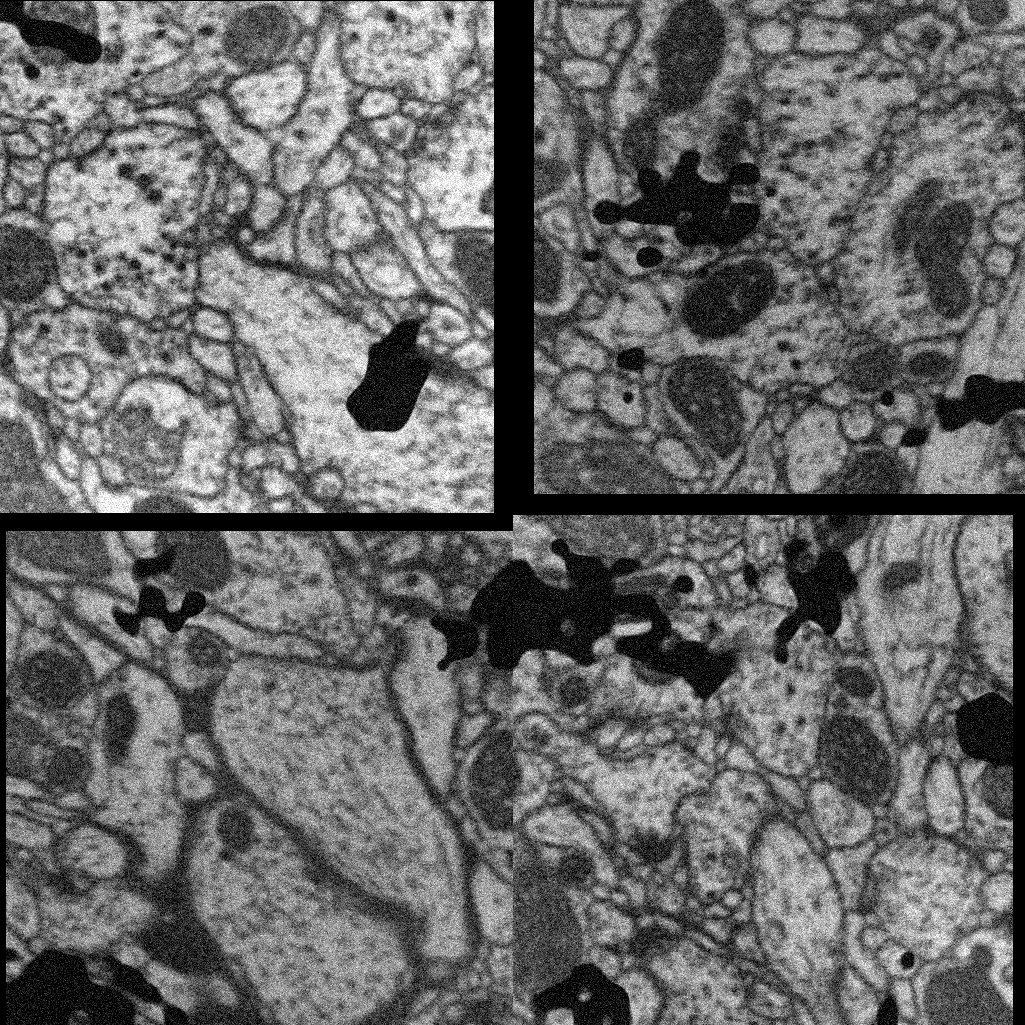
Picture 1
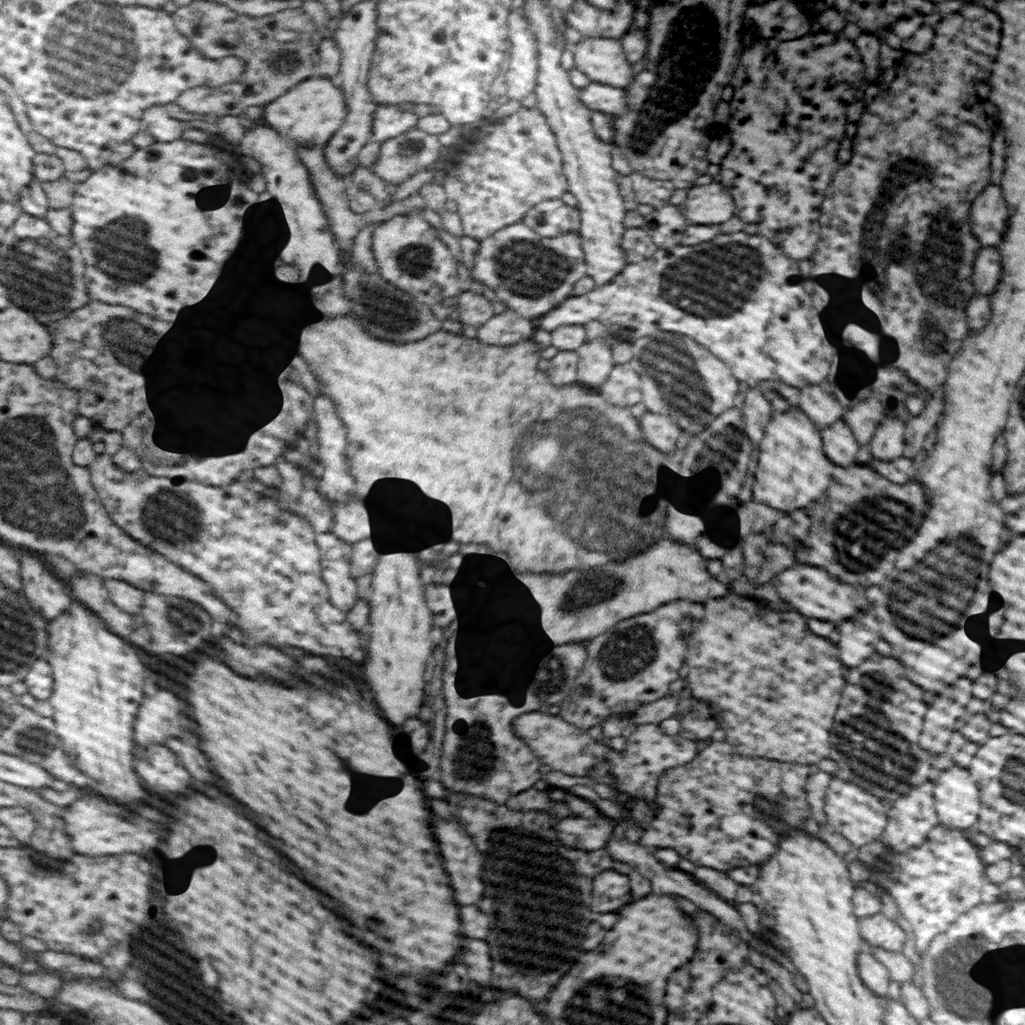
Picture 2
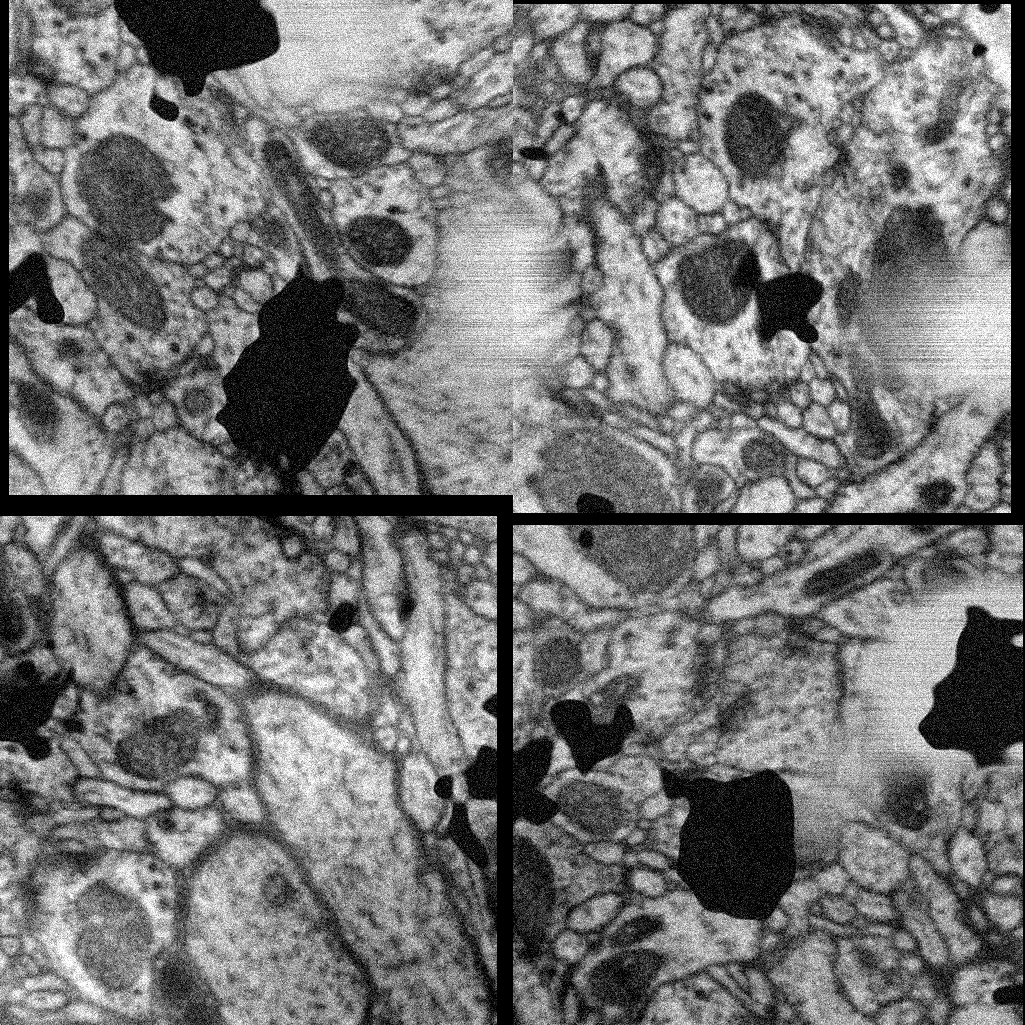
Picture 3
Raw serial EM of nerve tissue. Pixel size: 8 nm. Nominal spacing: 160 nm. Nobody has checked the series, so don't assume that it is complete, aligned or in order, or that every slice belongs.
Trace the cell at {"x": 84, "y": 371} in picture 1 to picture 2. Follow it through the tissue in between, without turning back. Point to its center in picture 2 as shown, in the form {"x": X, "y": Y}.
{"x": 23, "y": 424}

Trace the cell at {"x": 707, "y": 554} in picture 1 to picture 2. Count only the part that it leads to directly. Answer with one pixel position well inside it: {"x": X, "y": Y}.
{"x": 751, "y": 518}

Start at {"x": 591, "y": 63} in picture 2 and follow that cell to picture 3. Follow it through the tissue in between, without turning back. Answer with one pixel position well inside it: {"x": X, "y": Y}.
{"x": 627, "y": 46}

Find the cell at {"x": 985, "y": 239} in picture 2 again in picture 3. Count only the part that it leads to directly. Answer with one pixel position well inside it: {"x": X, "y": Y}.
{"x": 986, "y": 248}

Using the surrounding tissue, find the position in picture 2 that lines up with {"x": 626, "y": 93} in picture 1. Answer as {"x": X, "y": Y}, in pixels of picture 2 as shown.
{"x": 630, "y": 112}

